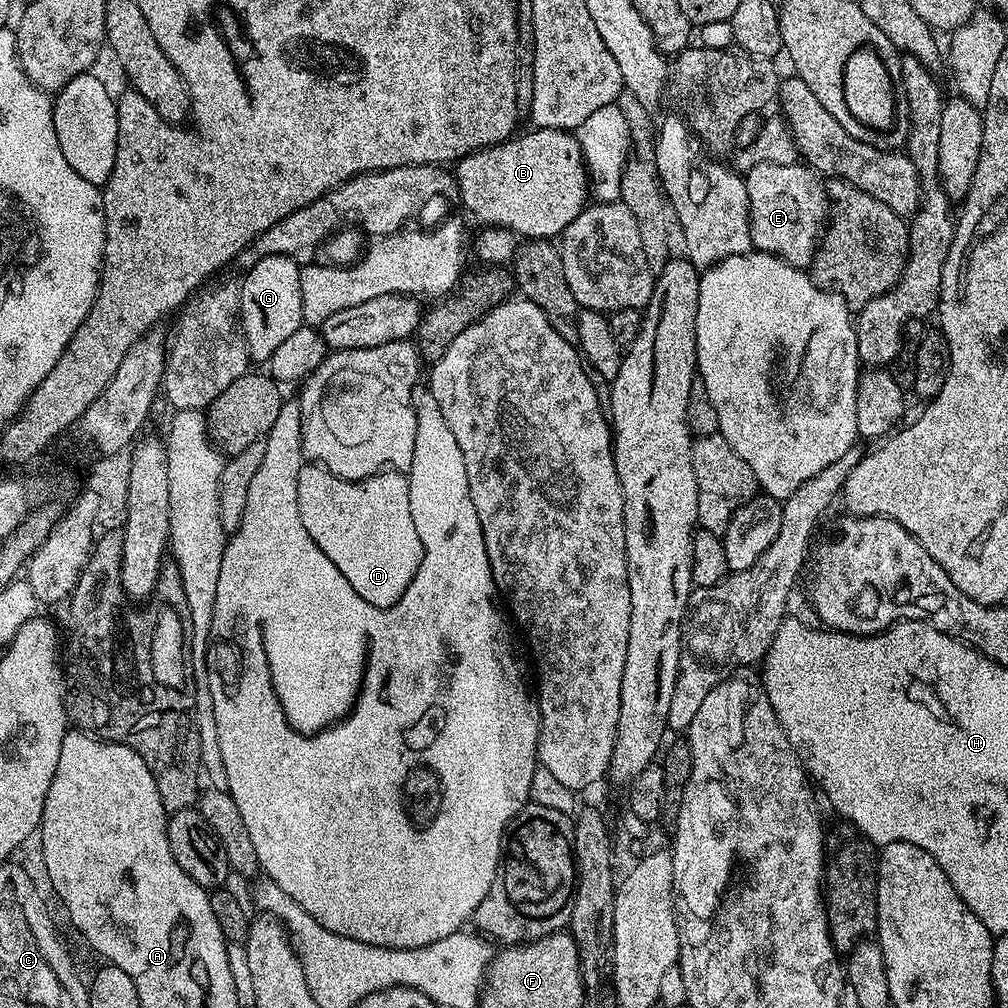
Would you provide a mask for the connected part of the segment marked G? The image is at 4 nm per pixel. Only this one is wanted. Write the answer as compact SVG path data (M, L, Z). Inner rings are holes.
M263 256L243 273L240 286L240 326L253 361L266 362L278 350L278 345L290 338L304 324L302 314L301 265L289 256Z

